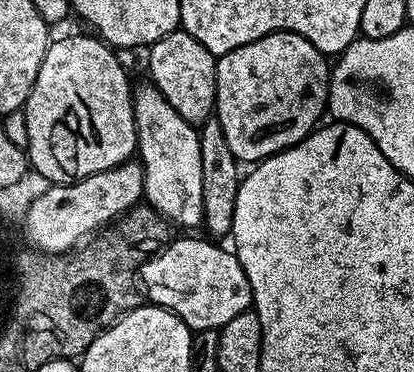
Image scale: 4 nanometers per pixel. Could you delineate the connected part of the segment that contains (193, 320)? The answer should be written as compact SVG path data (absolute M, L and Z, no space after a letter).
M173 237L161 249L164 250L161 254L139 263L139 285L151 305L174 312L189 330L219 331L221 326L234 320L238 312L252 306L250 280L231 249L223 250L220 244L207 237L184 237L188 238Z

